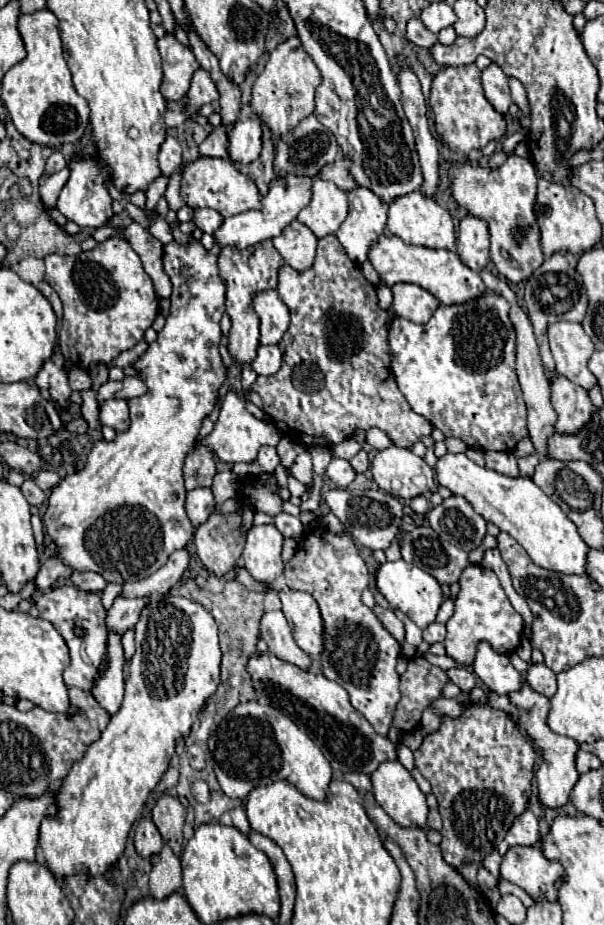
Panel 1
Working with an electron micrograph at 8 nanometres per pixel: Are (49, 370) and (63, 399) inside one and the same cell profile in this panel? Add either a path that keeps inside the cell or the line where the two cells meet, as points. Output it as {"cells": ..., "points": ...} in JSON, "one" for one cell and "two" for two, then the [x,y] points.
{"cells":"one","points":[[56,374]]}

